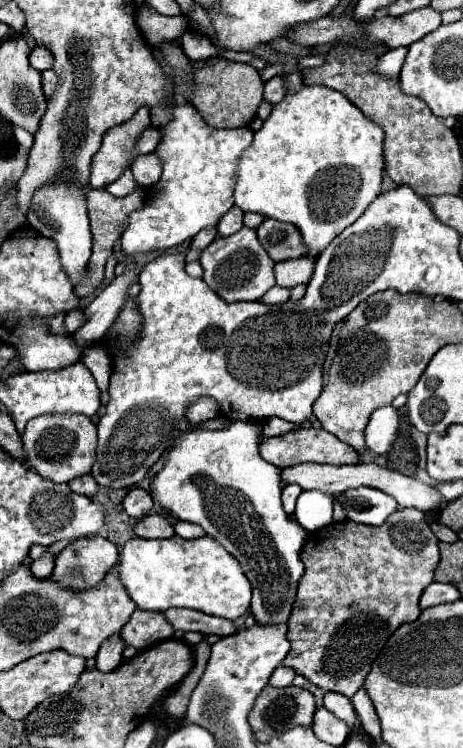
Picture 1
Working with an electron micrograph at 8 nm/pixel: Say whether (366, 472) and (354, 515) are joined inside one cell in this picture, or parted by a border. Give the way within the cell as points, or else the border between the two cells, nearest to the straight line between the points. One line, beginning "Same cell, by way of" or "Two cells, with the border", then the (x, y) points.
Two cells, with the border (335, 498), (350, 489), (373, 487), (391, 495), (398, 502), (399, 509)

